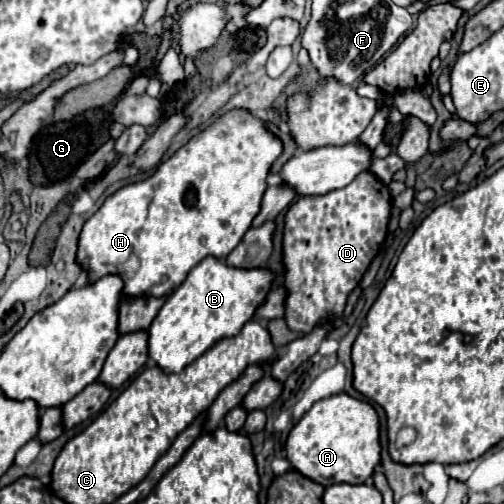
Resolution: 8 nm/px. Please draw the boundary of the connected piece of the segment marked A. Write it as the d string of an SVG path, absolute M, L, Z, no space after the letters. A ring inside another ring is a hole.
M348 393L316 401L286 439L286 457L294 469L322 485L364 483L380 463L380 451L380 417L376 409L368 401L354 399Z

